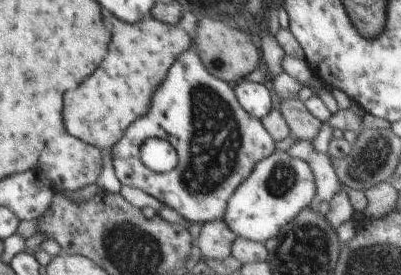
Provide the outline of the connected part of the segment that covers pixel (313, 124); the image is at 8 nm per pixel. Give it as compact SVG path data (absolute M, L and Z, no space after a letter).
M301 100L282 101L280 111L292 135L298 140L313 140L317 137L322 121L309 111Z

